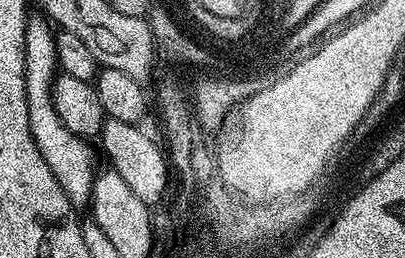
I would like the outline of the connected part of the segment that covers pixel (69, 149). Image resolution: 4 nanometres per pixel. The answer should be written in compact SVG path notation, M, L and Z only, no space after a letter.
M28 19L25 51L27 53L27 105L29 106L29 126L33 138L37 142L37 150L45 158L49 170L57 178L61 190L71 200L72 205L90 205L91 191L95 185L97 167L95 168L95 152L84 137L73 134L57 118L57 110L53 106L51 86L57 75L55 58L55 36L51 32L52 25L46 19Z

